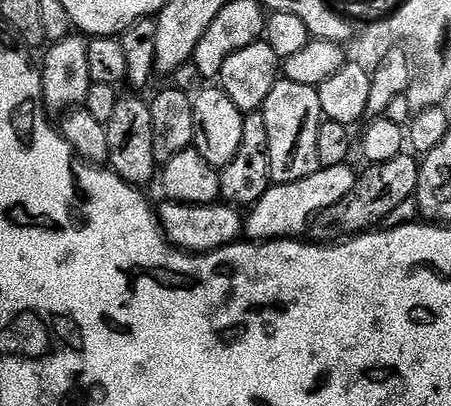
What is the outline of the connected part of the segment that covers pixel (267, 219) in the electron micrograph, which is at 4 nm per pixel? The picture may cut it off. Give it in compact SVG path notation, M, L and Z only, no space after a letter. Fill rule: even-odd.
M348 164L343 166L321 166L319 170L315 170L313 174L306 176L302 180L282 182L269 186L267 192L262 196L262 200L258 200L247 211L244 219L243 237L254 242L299 239L301 235L303 235L300 233L302 233L303 230L305 233L321 212L334 204L338 204L338 200L350 196L350 192L356 186L356 179L358 177L357 171L352 171L350 167L351 165Z

